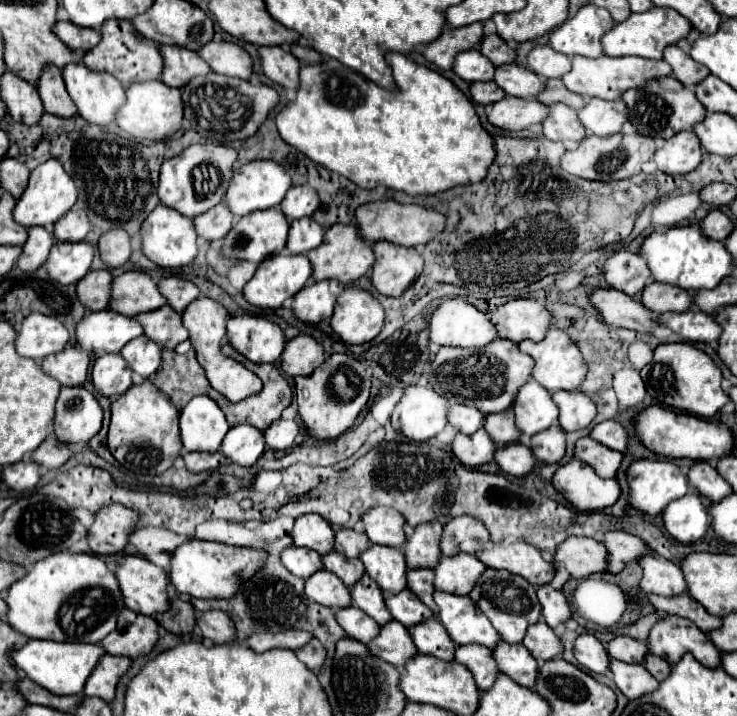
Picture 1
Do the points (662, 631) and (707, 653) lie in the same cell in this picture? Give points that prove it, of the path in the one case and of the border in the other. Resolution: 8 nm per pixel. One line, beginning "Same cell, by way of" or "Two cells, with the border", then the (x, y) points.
Same cell, by way of (684, 638)

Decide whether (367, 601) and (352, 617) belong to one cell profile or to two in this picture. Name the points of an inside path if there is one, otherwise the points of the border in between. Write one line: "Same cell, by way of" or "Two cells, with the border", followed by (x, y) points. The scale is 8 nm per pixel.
Two cells, with the border (352, 605), (363, 610), (364, 613), (371, 616), (382, 627)

